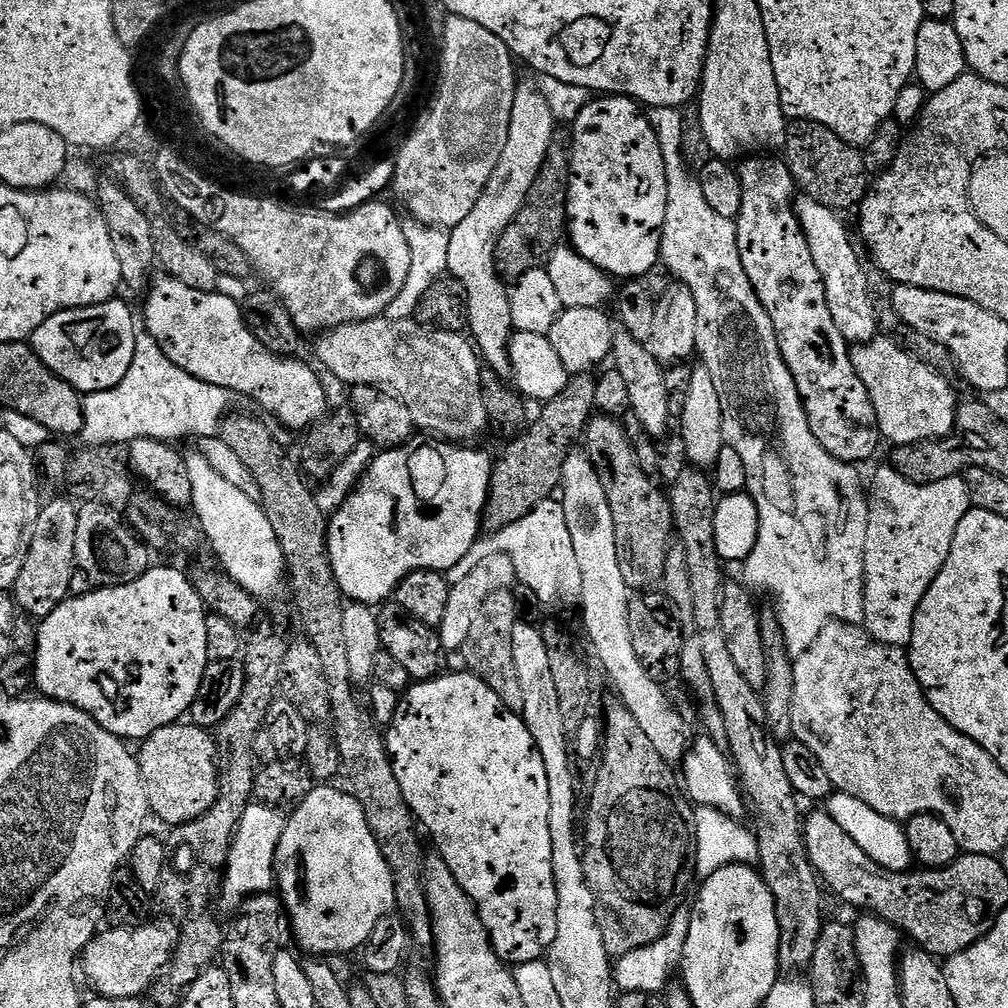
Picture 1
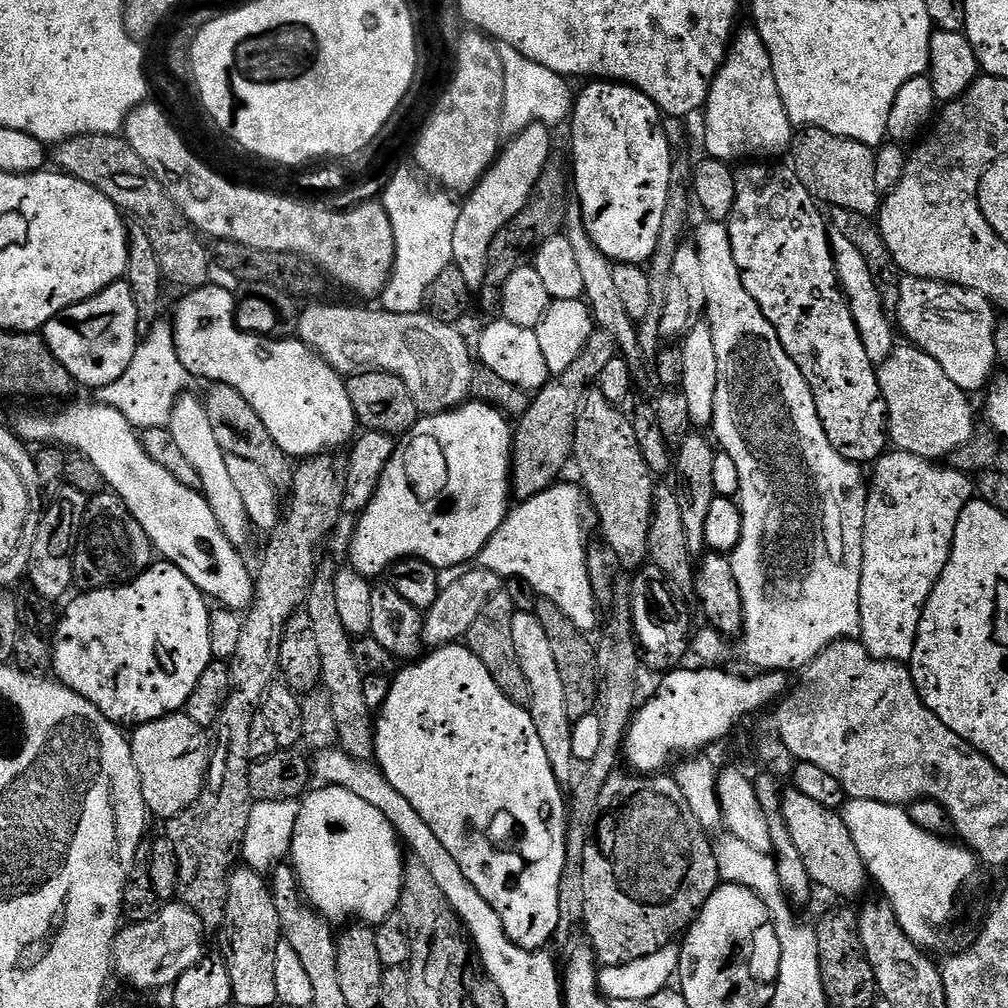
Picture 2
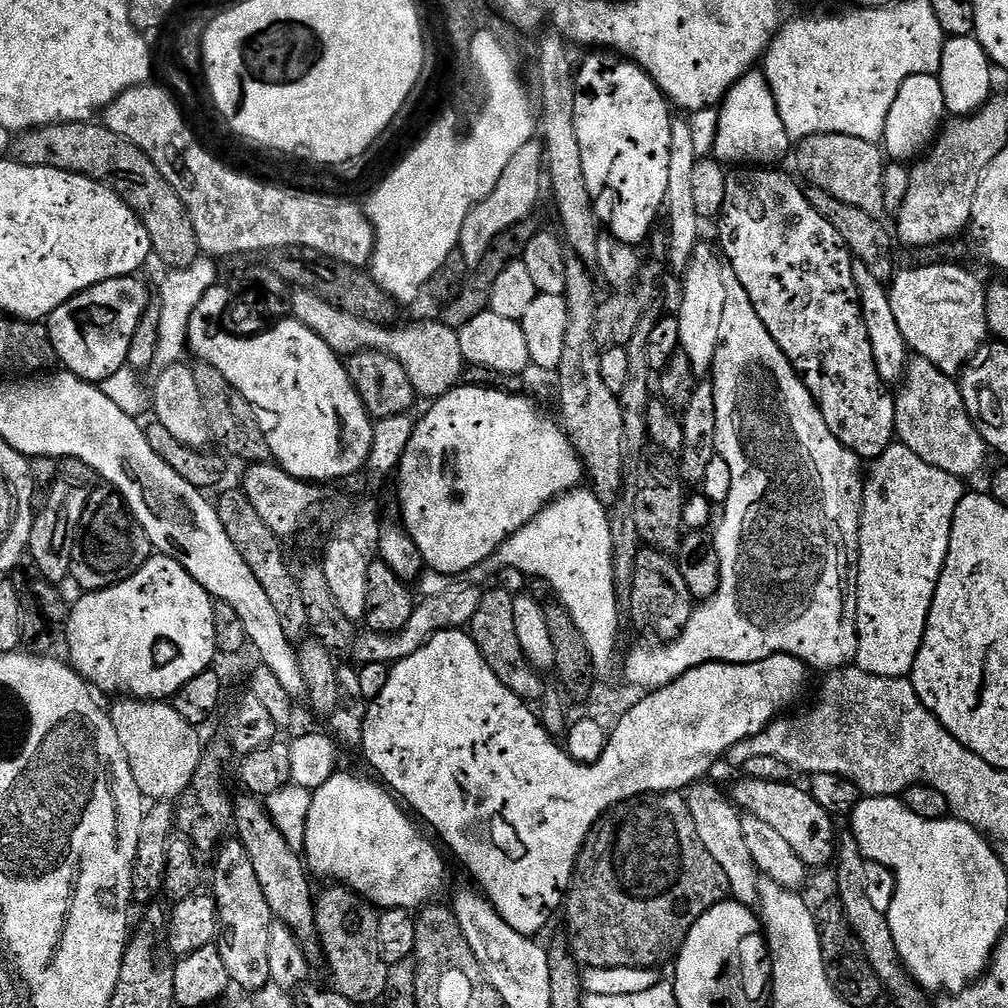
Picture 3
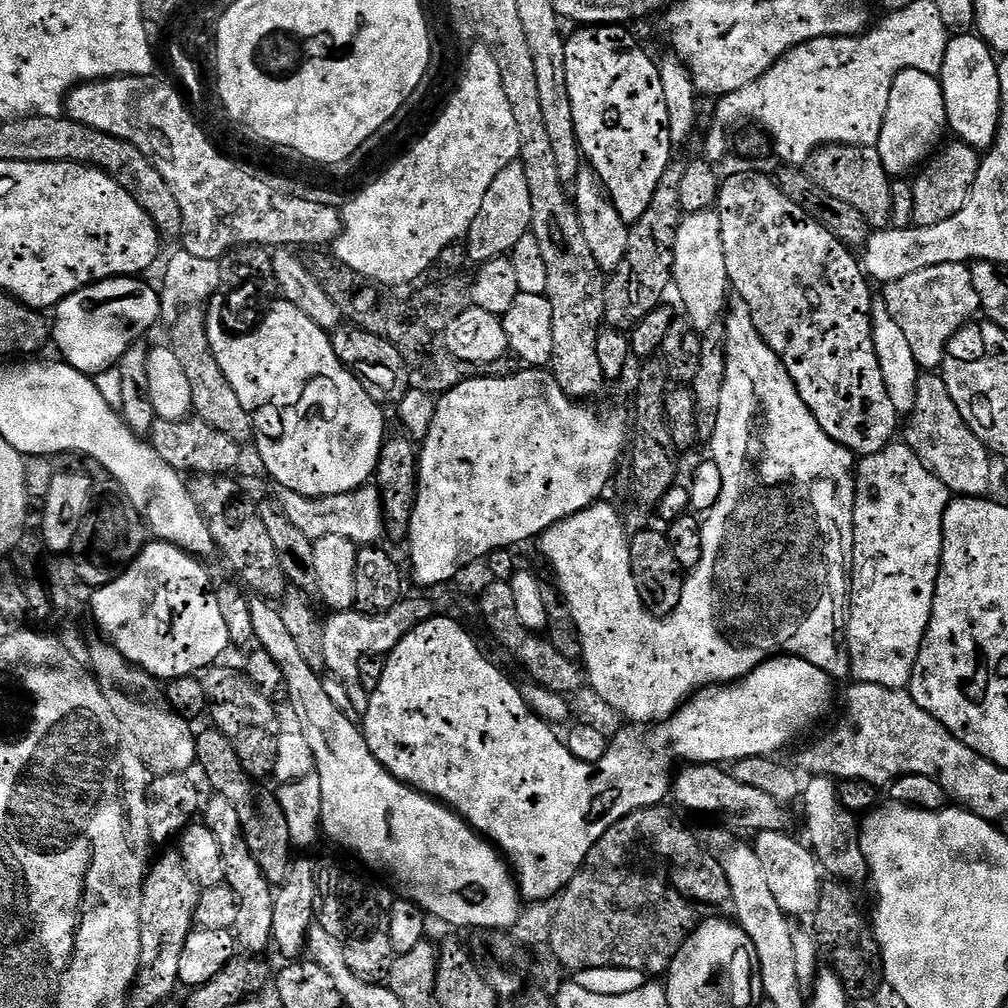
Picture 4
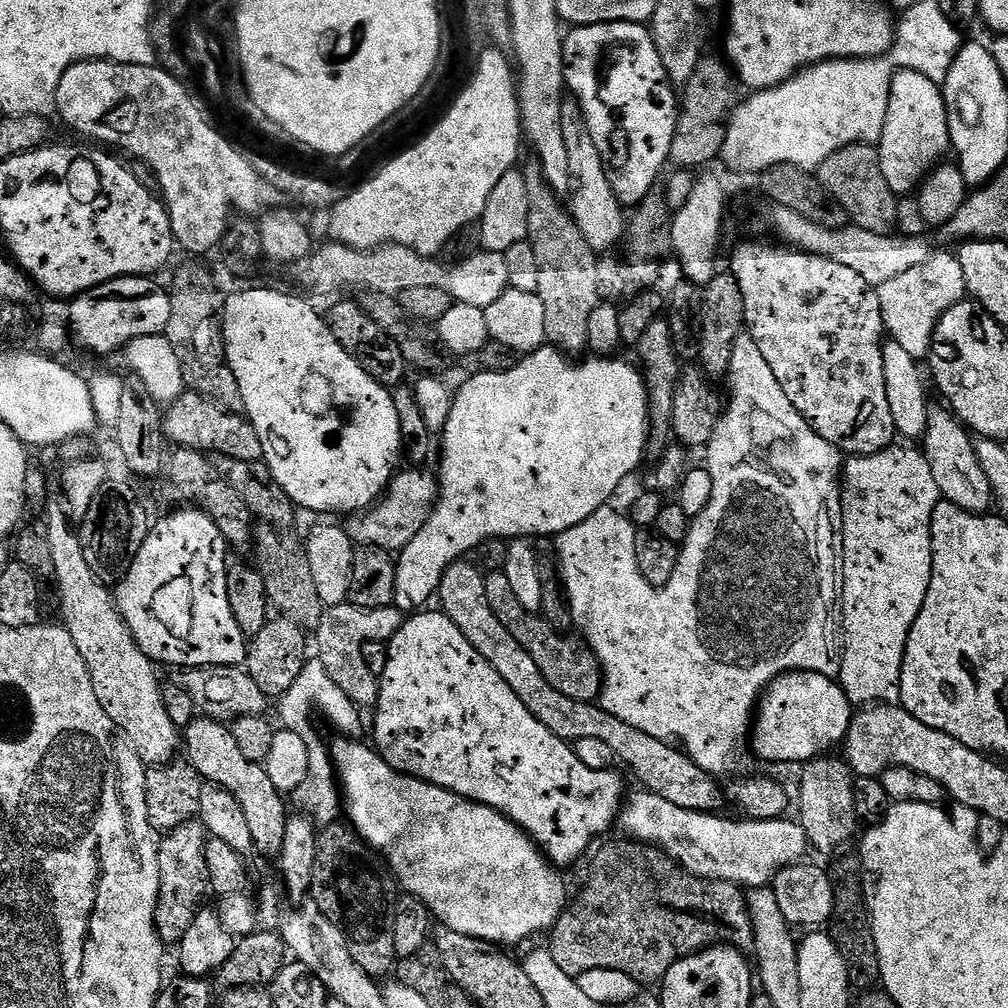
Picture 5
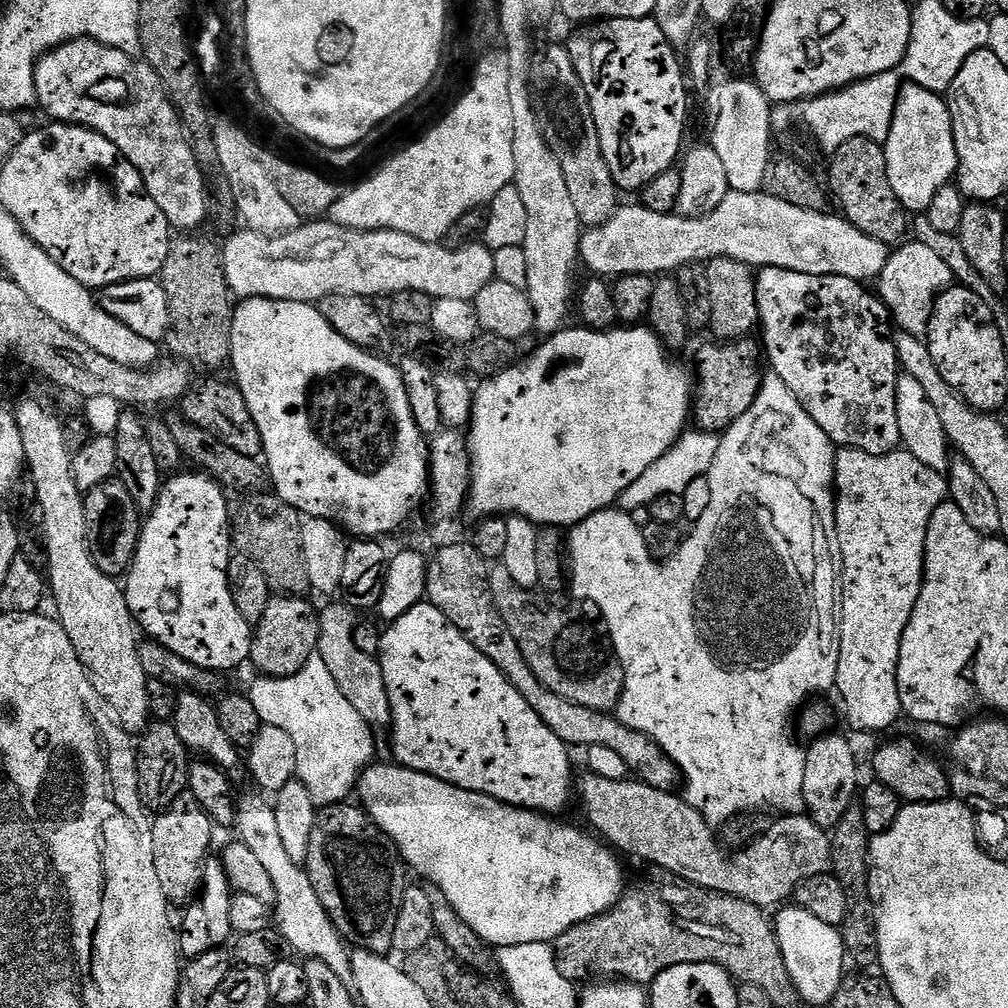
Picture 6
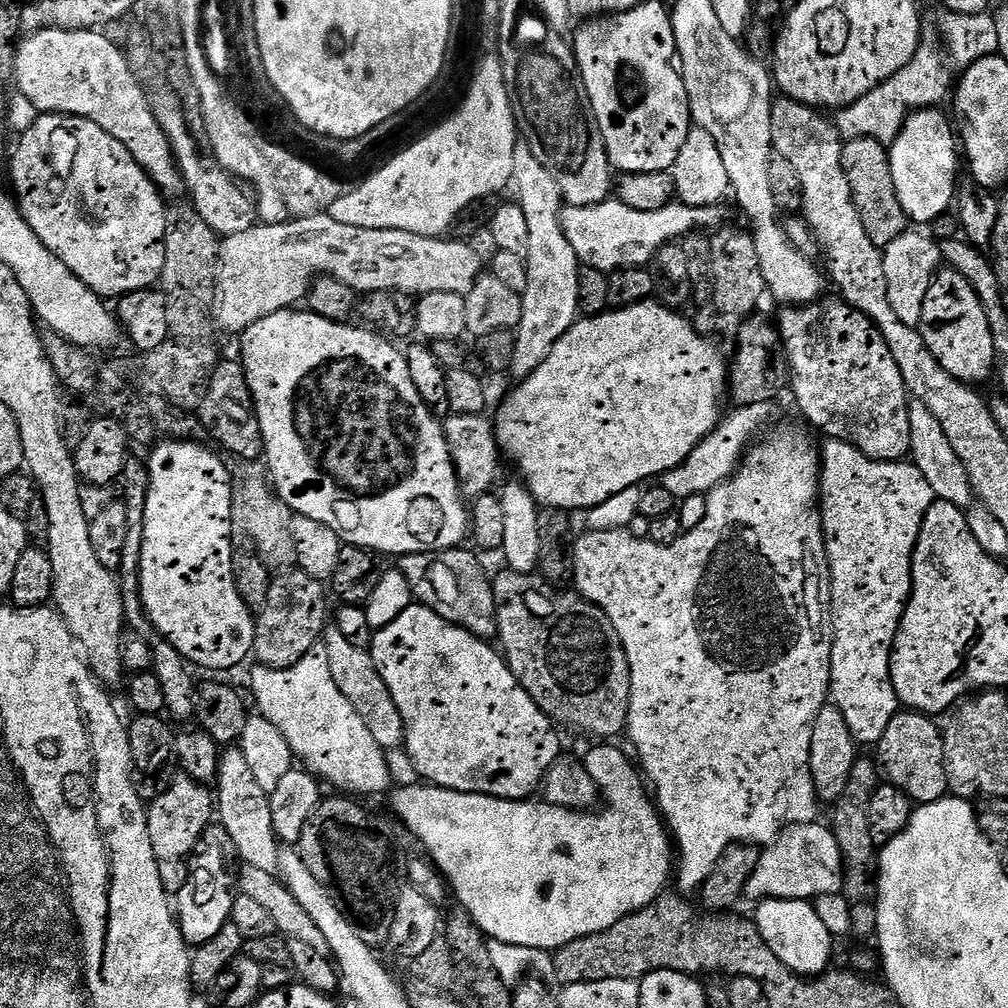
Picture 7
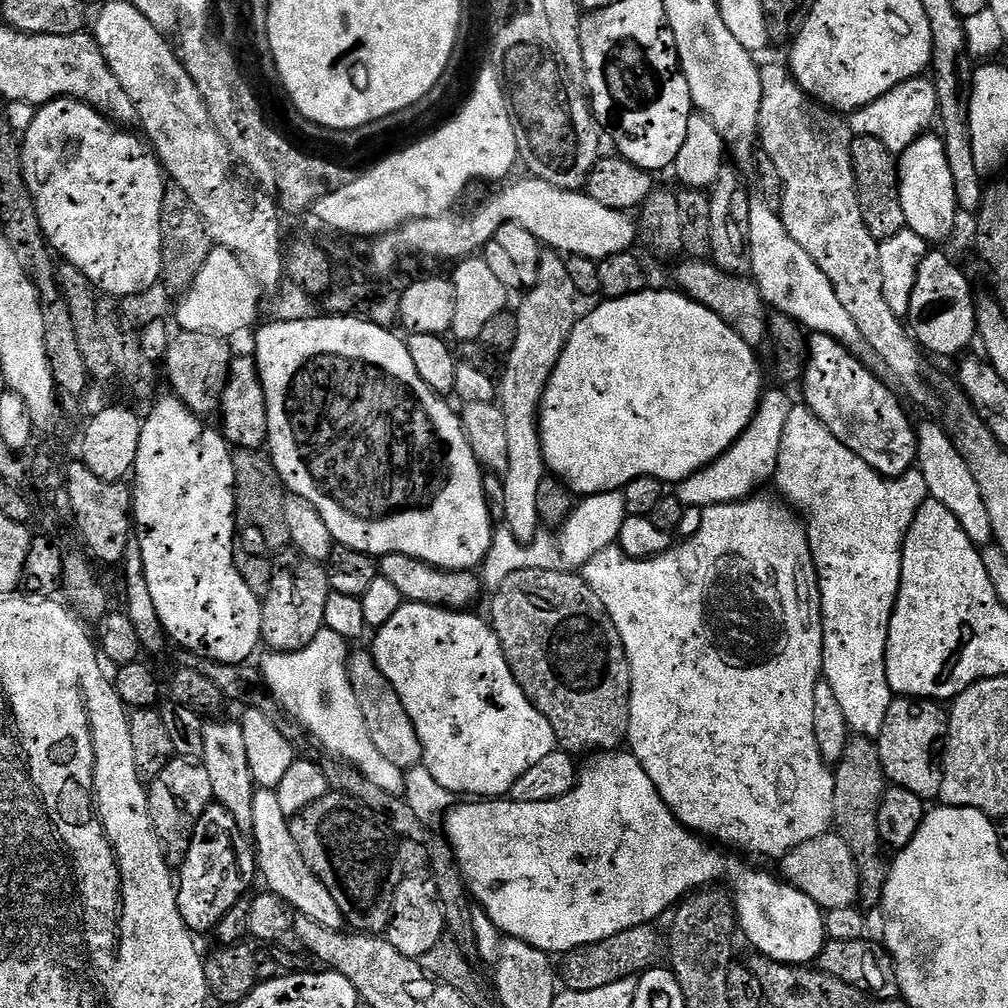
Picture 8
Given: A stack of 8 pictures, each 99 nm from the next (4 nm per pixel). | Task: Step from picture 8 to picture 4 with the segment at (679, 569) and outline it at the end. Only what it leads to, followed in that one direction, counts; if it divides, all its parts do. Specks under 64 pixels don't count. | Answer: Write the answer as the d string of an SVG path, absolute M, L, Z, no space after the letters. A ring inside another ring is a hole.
M736 298L727 305L726 319L723 321L724 333L726 334L726 382L722 386L722 402L718 406L718 426L714 430L712 439L710 441L710 458L718 466L718 470L722 470L722 494L720 495L720 502L718 505L719 511L729 512L728 516L728 529L724 532L724 541L720 544L720 553L716 556L716 565L711 564L711 559L705 558L696 569L687 573L684 581L684 589L682 590L682 598L678 602L678 606L666 617L655 616L652 612L645 608L642 598L638 594L638 586L634 582L634 574L632 573L632 563L630 562L630 546L628 541L630 539L630 532L624 529L624 524L620 521L620 516L616 513L616 508L612 504L604 504L605 502L597 502L592 504L586 510L582 510L573 516L567 516L562 522L558 522L538 537L538 545L540 544L540 552L546 559L552 563L552 568L556 571L555 579L558 581L558 587L568 605L569 610L572 611L574 622L580 631L580 641L582 642L582 650L584 651L582 657L582 667L586 673L587 683L592 684L592 688L596 691L596 696L604 704L609 704L616 712L621 712L625 716L625 721L631 722L636 726L651 726L659 721L667 720L668 717L675 715L677 711L686 703L689 698L696 696L701 690L711 689L713 686L730 685L735 681L743 679L744 676L749 676L761 662L773 656L797 656L806 662L810 662L814 666L818 666L822 670L826 670L826 674L830 674L833 680L843 682L849 679L852 671L852 664L848 660L848 641L846 633L848 631L848 605L850 603L850 545L854 538L854 502L856 501L856 481L854 479L854 453L848 448L843 448L838 442L834 442L830 438L830 434L826 434L826 430L822 430L822 426L818 426L818 418L814 418L812 411L806 406L806 402L802 402L802 398L796 389L796 383L790 378L790 374L786 370L784 363L780 361L780 356L774 354L774 350L770 350L770 346L758 334L758 330L754 326L754 318L750 314L750 306L746 306L746 302L742 299ZM712 572L712 581L708 584L708 592L703 592L700 587L708 580L708 575Z

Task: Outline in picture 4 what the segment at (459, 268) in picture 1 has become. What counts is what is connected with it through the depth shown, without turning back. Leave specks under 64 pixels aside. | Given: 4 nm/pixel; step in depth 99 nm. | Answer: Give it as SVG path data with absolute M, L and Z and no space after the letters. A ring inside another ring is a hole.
M517 162L506 166L506 170L490 182L490 190L486 190L486 198L482 198L482 210L478 218L474 218L466 237L469 261L483 266L492 260L507 257L512 248L518 246L518 238L529 235L531 226L530 182L526 180L526 170Z

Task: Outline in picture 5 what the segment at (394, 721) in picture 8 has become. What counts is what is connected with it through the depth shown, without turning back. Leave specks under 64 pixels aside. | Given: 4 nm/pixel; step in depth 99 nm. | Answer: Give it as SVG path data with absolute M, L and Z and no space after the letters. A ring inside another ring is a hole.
M339 604L327 609L322 622L314 629L314 644L320 647L318 659L326 666L326 674L334 678L334 686L346 694L346 698L359 701L360 672L362 673L362 653L364 645L379 640L391 641L392 635L404 625L405 613L393 606L390 608L363 608L353 604Z

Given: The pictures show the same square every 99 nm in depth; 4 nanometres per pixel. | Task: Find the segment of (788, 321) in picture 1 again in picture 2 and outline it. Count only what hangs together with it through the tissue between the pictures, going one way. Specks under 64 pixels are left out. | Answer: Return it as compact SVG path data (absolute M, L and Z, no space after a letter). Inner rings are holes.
M748 162L735 169L737 196L732 215L726 221L734 262L738 262L738 274L742 274L746 294L758 302L764 317L770 326L774 326L786 354L794 366L802 370L802 378L806 378L814 394L826 438L830 438L834 450L838 450L842 458L868 466L879 460L890 444L888 411L876 377L877 365L866 358L866 346L862 346L848 302L840 290L840 279L836 277L836 263L832 257L830 228L825 213L824 216L820 213L821 205L813 200L806 186L802 186L792 167L779 168L776 164L779 163Z

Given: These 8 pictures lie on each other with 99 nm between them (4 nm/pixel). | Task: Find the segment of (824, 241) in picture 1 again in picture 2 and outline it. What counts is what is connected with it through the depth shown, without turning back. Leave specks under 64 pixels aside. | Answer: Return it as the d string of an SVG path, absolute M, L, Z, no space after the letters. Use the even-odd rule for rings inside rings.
M833 231L830 236L832 243L832 257L836 263L836 277L840 279L840 290L848 302L848 309L854 318L858 328L858 334L862 338L862 346L866 346L866 358L874 365L888 358L893 348L897 347L898 340L892 337L894 324L890 319L890 312L884 309L884 300L880 297L880 288L872 277L872 268L868 265L866 257L860 253L861 245L857 242L849 242L842 238L842 234Z

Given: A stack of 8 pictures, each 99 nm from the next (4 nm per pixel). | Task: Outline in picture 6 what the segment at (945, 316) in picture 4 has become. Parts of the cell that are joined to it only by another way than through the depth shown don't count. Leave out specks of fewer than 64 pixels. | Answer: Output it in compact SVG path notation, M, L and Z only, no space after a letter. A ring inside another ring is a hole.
M904 242L889 255L886 266L878 278L880 284L879 299L884 301L889 317L896 320L895 327L902 332L909 332L912 336L923 337L928 331L928 322L932 317L932 310L936 299L953 287L954 281L950 266L938 258L927 246L915 242Z

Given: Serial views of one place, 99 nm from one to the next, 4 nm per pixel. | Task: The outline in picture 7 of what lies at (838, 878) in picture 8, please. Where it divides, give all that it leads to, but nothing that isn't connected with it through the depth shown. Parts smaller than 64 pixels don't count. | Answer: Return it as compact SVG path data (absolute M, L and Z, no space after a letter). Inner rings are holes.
M795 824L780 833L774 843L760 853L758 866L750 874L744 896L752 902L761 900L807 900L815 901L822 894L843 893L844 859L838 850L831 827L810 824Z

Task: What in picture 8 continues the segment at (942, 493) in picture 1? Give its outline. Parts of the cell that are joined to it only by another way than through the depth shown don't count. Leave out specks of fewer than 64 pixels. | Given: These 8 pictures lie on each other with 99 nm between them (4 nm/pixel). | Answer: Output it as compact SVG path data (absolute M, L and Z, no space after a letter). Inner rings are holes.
M796 406L793 407L790 414L790 422L786 422L786 434L782 434L782 446L778 450L774 484L780 487L781 494L779 493L779 495L799 513L803 519L804 527L808 529L812 561L816 567L816 577L820 583L820 617L824 627L823 679L828 682L830 689L834 690L835 697L838 698L839 705L842 706L842 711L846 716L849 729L858 736L879 737L882 726L886 722L886 710L890 710L894 699L893 690L888 685L886 678L886 662L884 659L888 645L890 618L896 605L900 579L902 578L902 550L904 549L904 539L910 530L910 522L914 522L914 514L918 514L918 510L924 505L925 500L929 499L926 478L922 478L922 474L918 470L905 472L904 475L895 478L889 478L883 476L880 472L875 472L870 465L862 462L862 458L858 458L858 454L854 454L854 450L850 450L842 442L838 442L838 438L834 438L834 434L830 434L828 427L808 407Z

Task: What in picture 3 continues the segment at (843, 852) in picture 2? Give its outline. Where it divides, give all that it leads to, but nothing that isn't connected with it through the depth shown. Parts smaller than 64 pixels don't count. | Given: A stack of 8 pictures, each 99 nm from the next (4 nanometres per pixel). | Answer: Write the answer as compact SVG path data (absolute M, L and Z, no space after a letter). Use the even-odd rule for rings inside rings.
M740 778L740 781L730 791L730 799L737 808L747 815L762 818L772 829L790 845L794 854L802 858L809 870L816 870L823 864L831 865L836 851L838 829L836 830L833 817L829 816L818 802L814 802L811 791L807 787L799 788L796 782L766 782Z

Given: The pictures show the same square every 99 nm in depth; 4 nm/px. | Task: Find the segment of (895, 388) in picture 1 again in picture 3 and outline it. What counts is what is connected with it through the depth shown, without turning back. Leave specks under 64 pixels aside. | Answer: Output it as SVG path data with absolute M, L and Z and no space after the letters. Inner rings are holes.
M913 359L895 398L896 436L899 443L914 450L922 462L930 462L930 466L961 478L983 470L990 449L974 426L964 405L960 385L953 377L942 374L942 370L930 362Z

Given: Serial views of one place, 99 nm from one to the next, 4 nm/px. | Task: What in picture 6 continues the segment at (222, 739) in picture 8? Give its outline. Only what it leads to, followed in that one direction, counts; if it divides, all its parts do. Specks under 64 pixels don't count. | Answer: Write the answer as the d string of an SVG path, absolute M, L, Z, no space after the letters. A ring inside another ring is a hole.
M261 793L246 794L237 799L236 818L234 823L237 837L248 846L257 860L265 866L274 882L274 924L289 949L301 952L301 957L318 962L326 962L334 974L344 981L352 979L352 959L346 942L340 935L332 919L326 914L314 886L310 882L307 871L301 865L294 864L283 847L274 807L271 801Z

